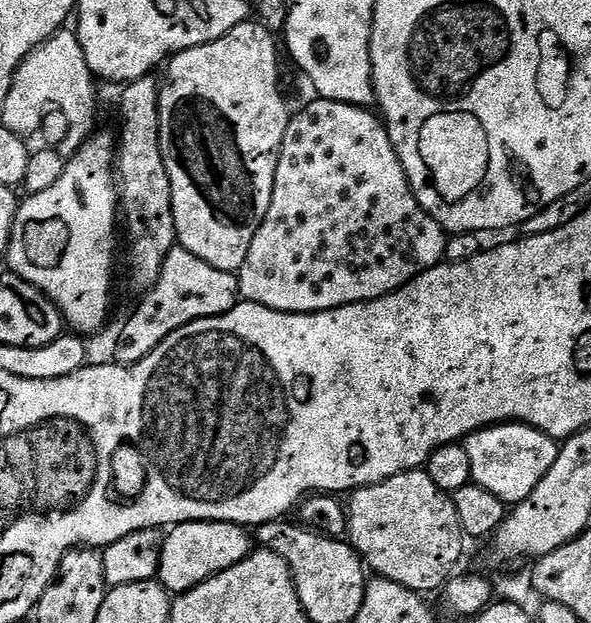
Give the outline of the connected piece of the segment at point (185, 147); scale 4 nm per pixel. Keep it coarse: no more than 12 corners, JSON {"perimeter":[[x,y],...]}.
{"perimeter":[[274,33],[168,61],[176,243],[240,273],[291,119]]}

